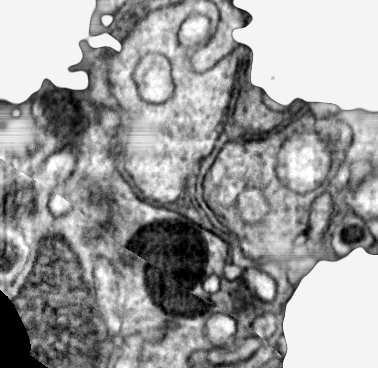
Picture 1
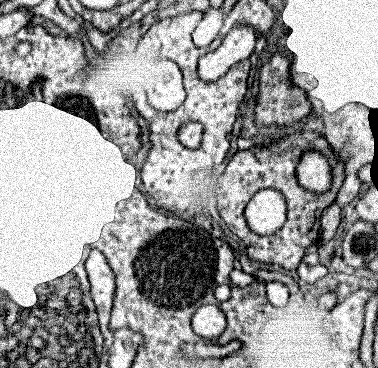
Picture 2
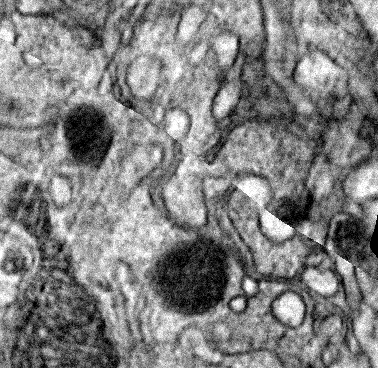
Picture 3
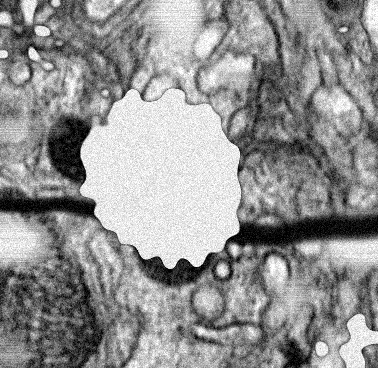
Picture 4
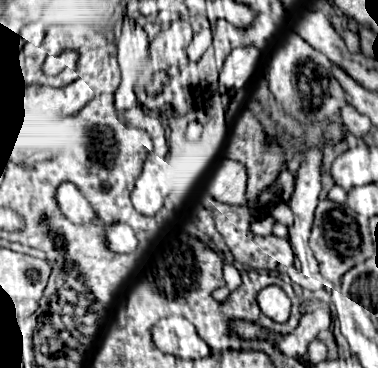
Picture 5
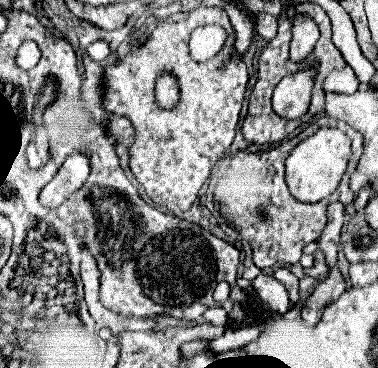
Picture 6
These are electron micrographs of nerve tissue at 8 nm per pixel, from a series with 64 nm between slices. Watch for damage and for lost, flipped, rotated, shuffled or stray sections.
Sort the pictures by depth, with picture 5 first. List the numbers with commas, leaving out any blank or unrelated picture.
5, 3, 4, 2, 1, 6

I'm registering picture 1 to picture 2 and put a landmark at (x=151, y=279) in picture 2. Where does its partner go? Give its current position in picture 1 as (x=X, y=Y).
(x=162, y=287)

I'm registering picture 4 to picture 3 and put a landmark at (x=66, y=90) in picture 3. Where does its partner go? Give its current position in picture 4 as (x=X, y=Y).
(x=51, y=106)

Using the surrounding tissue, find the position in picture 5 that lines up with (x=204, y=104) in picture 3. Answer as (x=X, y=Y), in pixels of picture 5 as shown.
(x=219, y=111)

